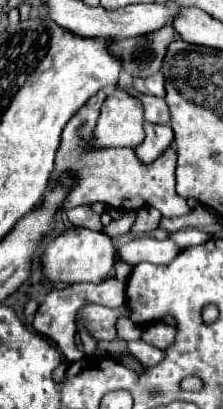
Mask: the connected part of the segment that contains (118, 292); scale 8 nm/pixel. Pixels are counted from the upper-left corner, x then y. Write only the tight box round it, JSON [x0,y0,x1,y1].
[32,278,126,362]

